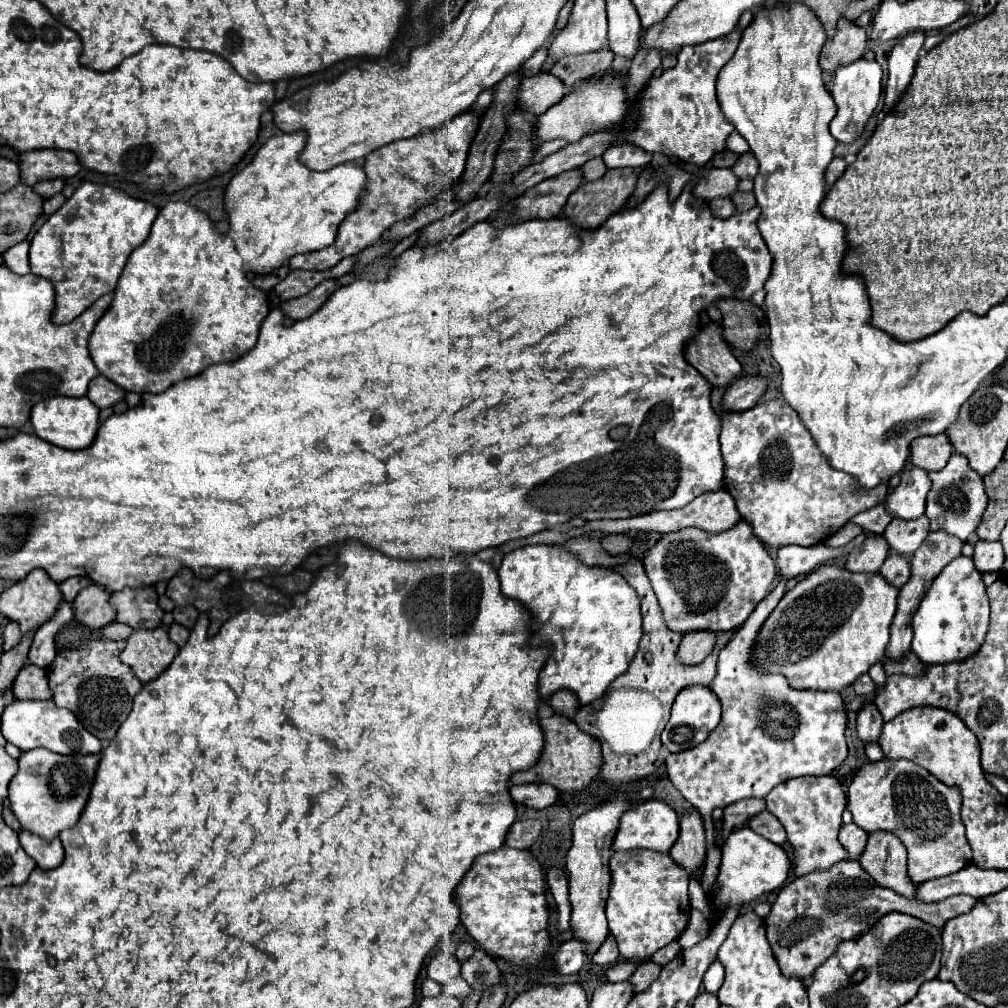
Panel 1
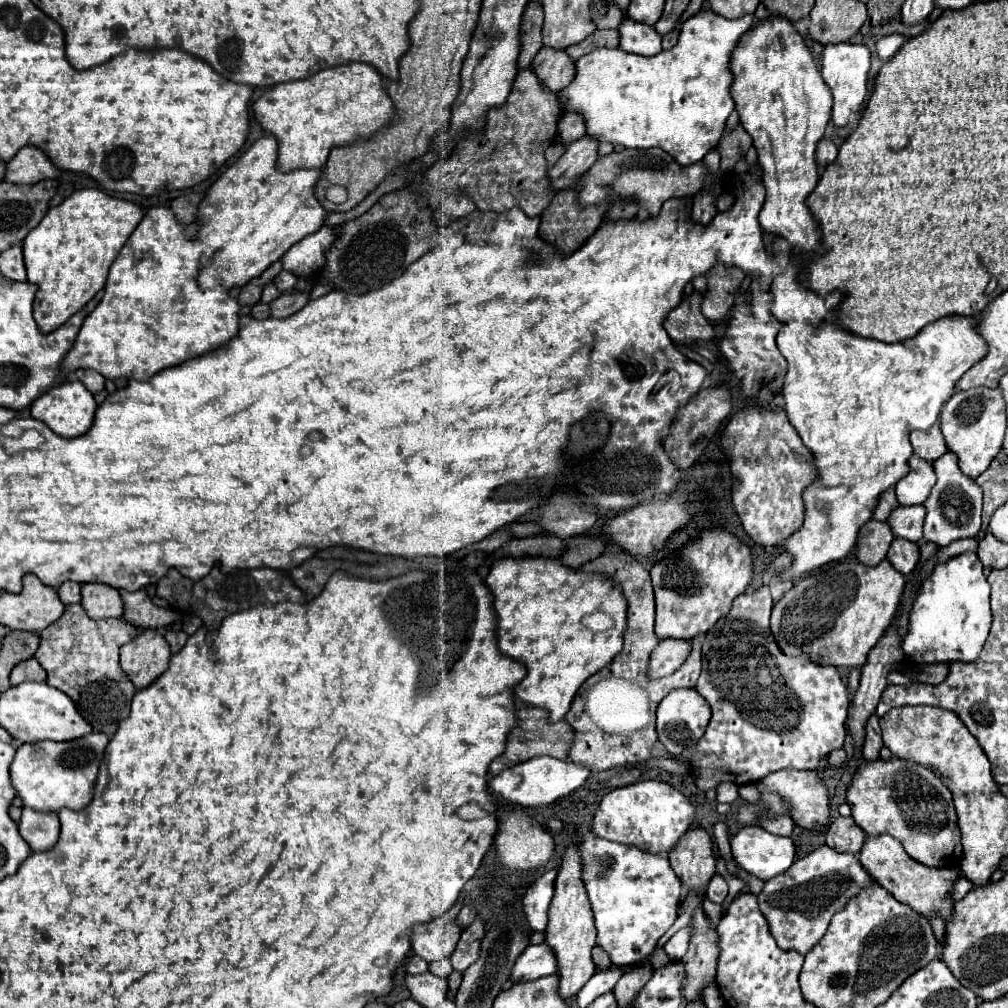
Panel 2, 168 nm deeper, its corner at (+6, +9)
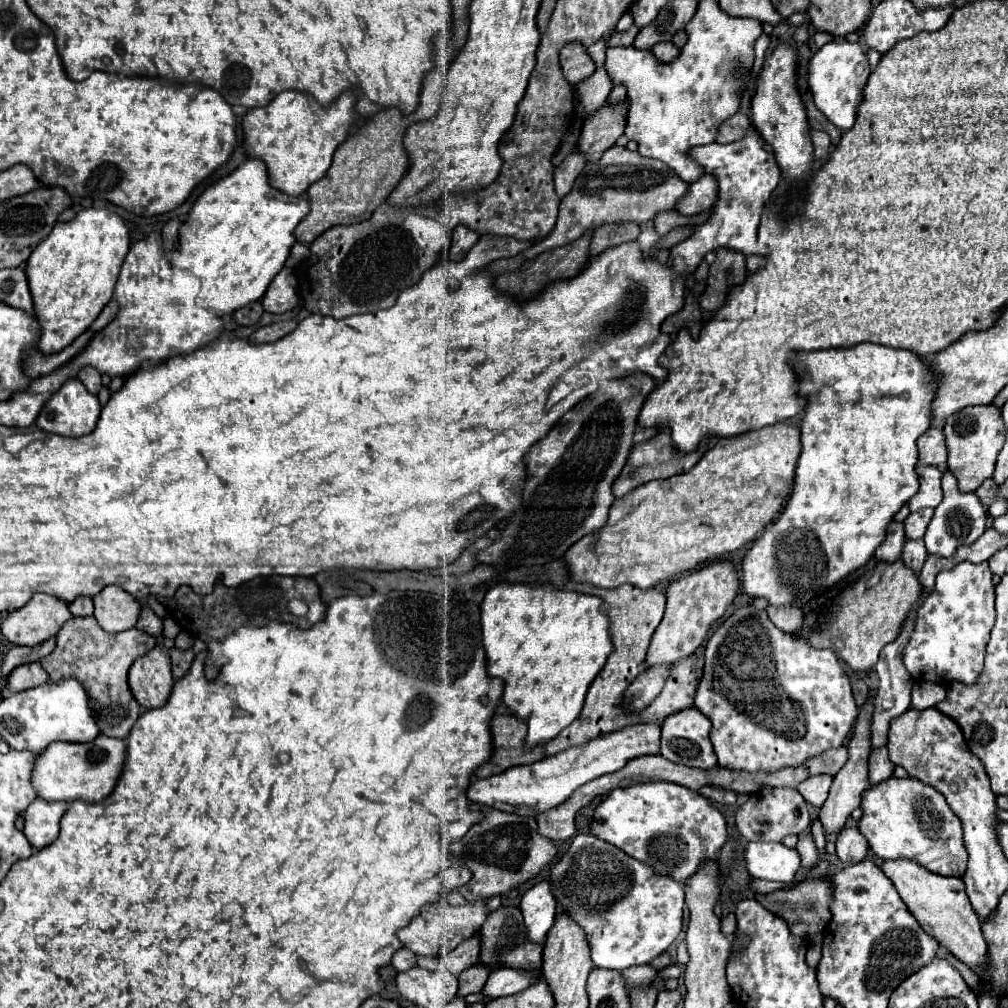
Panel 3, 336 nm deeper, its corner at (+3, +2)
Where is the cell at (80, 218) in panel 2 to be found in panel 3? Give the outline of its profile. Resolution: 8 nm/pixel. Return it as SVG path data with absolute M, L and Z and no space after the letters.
M94 207L78 211L72 221L56 223L50 235L42 239L42 243L38 243L38 247L26 261L26 277L34 299L34 313L42 327L38 347L44 355L62 351L66 345L70 345L70 341L74 341L80 333L84 333L90 327L90 323L100 315L102 307L112 299L120 265L128 249L130 249L130 231L124 219L110 209L94 209Z

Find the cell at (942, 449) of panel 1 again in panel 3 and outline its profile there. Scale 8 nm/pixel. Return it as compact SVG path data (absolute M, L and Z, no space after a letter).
M930 427L926 435L918 439L918 453L920 453L920 463L934 465L934 467L944 467L946 465L946 443L944 443L944 433L938 427Z

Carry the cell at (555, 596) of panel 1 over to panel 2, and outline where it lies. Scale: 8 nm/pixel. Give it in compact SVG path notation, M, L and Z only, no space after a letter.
M501 558L493 564L485 584L493 594L499 652L525 664L527 668L527 676L513 688L515 696L519 696L525 704L545 708L549 712L549 722L563 720L579 686L589 676L605 668L623 648L627 600L623 600L619 586L611 584L611 580L603 580L603 576L587 576L585 572L571 570L553 558Z

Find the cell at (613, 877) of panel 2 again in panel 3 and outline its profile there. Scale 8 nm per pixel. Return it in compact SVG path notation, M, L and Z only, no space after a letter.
M576 835L572 839L570 849L564 857L552 867L552 893L556 903L562 905L564 911L586 931L592 963L596 967L618 969L624 971L636 965L648 965L660 953L664 953L682 933L682 911L684 911L684 889L674 883L674 879L666 879L666 875L654 873L646 863L626 855L618 847L596 839L594 835Z

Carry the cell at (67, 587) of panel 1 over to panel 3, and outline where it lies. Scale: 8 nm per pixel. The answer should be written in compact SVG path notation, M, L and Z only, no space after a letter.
M78 597L78 599L72 601L68 607L70 607L72 615L78 615L78 617L92 615L92 611L94 611L94 605L92 605L92 599L90 599L90 597Z

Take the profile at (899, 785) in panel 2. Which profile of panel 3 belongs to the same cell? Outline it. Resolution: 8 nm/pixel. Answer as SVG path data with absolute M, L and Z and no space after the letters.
M890 777L878 785L868 787L862 793L862 819L858 823L860 833L868 839L870 849L880 857L880 859L898 859L898 857L906 857L916 861L918 865L926 867L928 871L936 873L936 875L944 875L944 877L962 877L966 871L966 847L962 841L962 823L960 819L954 815L954 811L948 807L944 795L922 783L920 779L914 777Z

